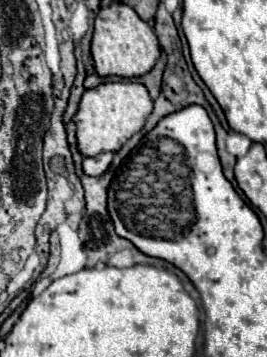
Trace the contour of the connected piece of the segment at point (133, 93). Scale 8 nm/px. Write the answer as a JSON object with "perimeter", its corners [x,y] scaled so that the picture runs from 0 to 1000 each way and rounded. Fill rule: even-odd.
{"perimeter":[[[434,227],[382,232],[352,249],[315,255],[292,311],[277,322],[292,423],[315,440],[352,440],[397,423],[442,423],[502,373],[517,373],[569,311],[569,277],[532,232],[509,227]]]}

